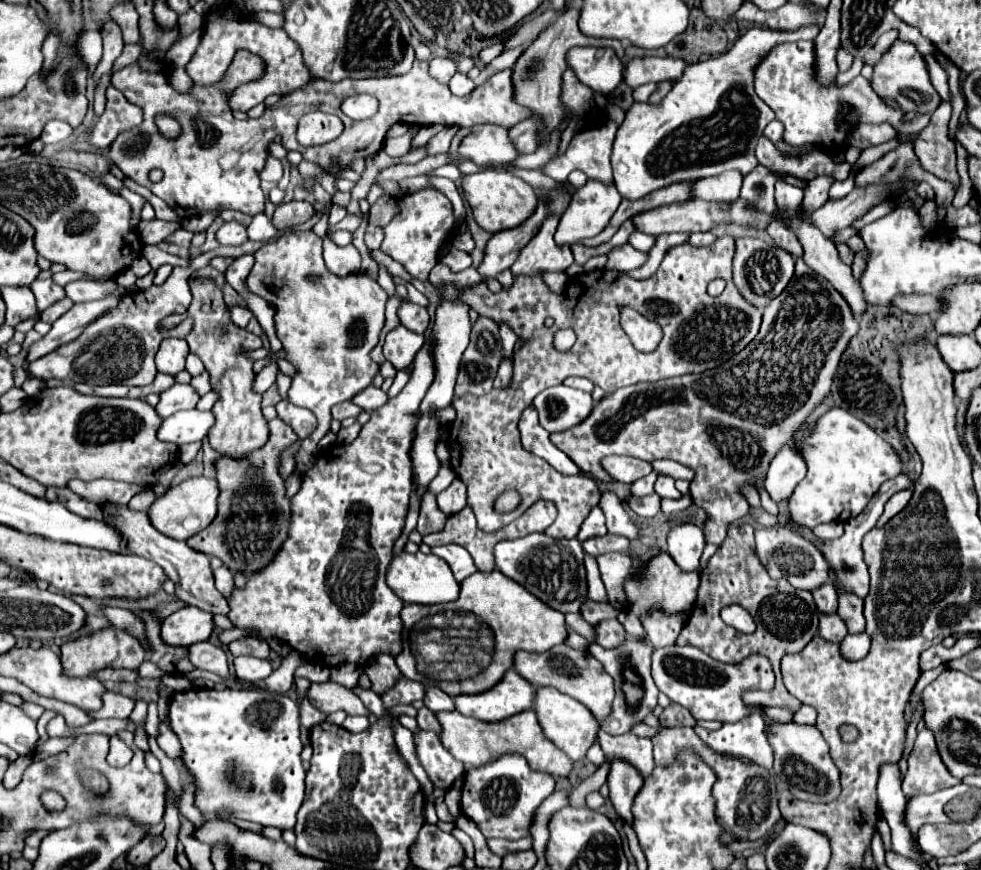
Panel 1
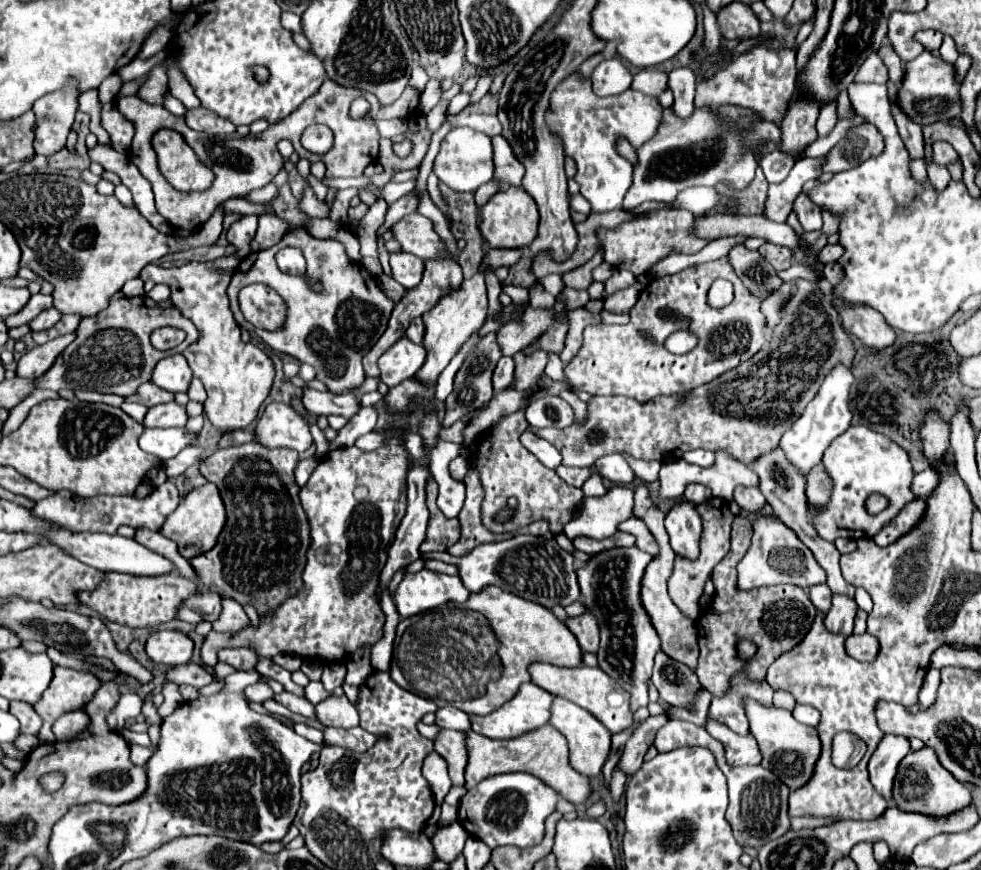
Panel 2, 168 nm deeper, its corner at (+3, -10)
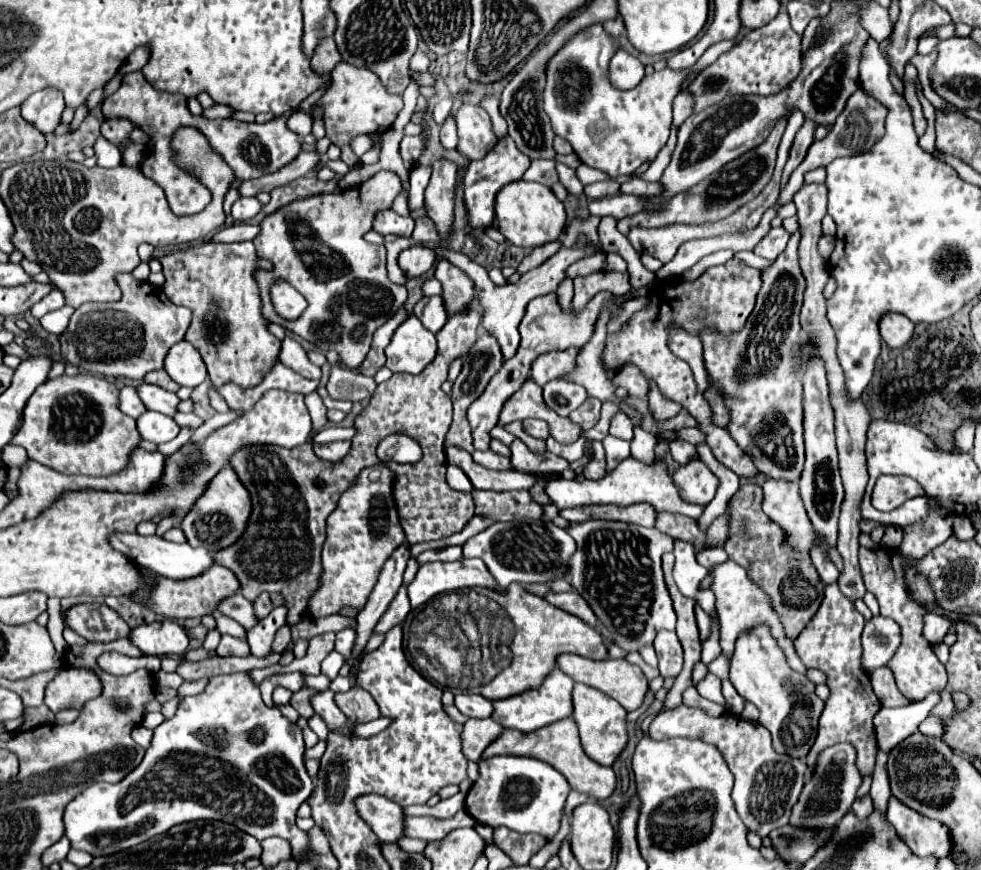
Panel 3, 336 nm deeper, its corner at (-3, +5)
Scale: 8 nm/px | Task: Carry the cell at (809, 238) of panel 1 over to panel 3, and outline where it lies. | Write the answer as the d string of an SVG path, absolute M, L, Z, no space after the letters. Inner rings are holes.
M884 313L880 319L880 335L888 347L902 347L912 337L914 325L900 313Z

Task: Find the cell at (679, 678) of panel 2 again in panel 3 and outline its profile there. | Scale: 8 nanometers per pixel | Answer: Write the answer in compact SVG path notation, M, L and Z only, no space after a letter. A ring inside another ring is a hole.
M658 631L654 639L654 649L658 655L658 669L664 679L676 677L682 669L682 647L674 631Z

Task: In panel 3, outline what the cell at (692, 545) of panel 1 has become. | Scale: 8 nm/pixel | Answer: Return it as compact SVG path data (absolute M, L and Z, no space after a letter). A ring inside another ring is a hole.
M700 459L678 467L674 481L684 501L703 506L712 501L718 487L718 479L710 469L706 469Z

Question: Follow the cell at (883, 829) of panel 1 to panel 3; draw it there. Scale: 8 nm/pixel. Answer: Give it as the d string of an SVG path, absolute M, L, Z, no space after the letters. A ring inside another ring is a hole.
M878 747L878 753L876 757L876 767L873 773L873 779L869 791L869 795L872 798L874 808L886 814L888 800L891 796L889 779L886 771L886 763L888 760L888 754L884 753Z

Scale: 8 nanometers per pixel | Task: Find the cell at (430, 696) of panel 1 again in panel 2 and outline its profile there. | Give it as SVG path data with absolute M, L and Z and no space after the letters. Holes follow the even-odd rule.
M452 704L440 708L436 712L436 724L440 728L450 728L450 730L462 730L468 732L470 730L470 716L458 708L454 708Z

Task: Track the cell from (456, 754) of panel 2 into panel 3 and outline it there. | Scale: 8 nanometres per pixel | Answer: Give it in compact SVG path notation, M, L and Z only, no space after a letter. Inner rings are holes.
M468 719L462 731L462 751L468 761L478 761L482 751L502 733L502 725L494 719Z

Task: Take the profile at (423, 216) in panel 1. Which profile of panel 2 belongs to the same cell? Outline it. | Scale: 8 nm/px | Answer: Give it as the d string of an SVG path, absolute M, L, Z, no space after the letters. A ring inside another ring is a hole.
M406 252L392 254L390 266L392 266L392 278L406 288L414 288L422 280L424 262L418 256L412 256L412 254L406 254Z

